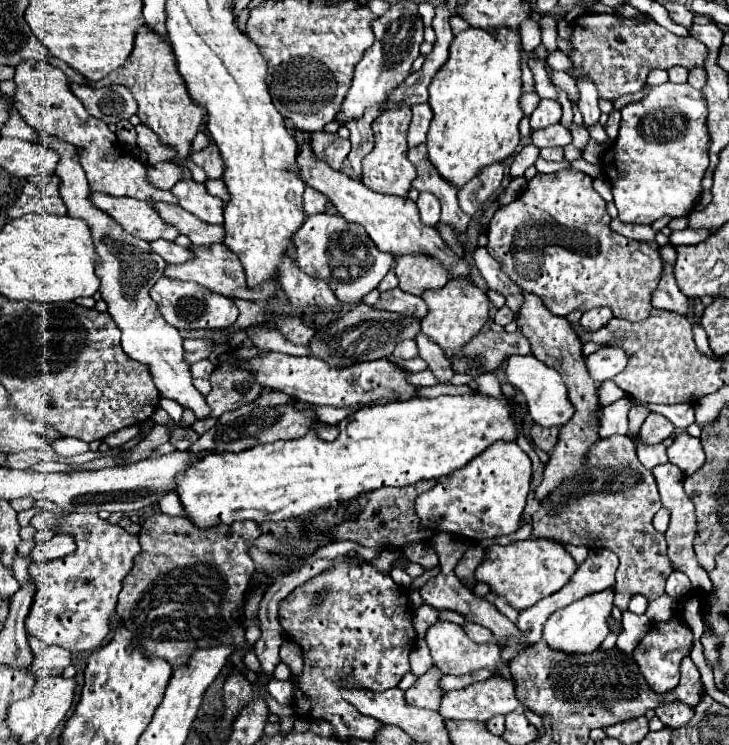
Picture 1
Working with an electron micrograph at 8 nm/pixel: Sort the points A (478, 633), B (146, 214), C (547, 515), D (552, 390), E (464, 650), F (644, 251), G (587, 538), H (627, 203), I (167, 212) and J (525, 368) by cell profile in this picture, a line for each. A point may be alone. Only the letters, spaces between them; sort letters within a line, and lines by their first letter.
A
B
C G
D J
E
F
H
I

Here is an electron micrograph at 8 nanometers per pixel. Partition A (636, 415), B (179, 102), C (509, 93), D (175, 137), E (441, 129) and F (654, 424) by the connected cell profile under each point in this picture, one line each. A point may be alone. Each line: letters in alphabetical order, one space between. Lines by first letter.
A
B D
C E
F

